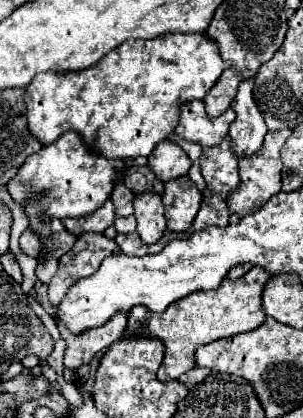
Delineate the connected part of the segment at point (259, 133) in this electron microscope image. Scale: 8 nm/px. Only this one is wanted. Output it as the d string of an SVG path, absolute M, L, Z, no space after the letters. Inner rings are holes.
M248 78L246 82L240 82L238 94L232 104L232 110L236 112L236 120L230 124L228 136L232 140L232 148L236 156L248 156L258 152L268 132L260 110L256 110L254 106L252 84L254 84L252 78Z

